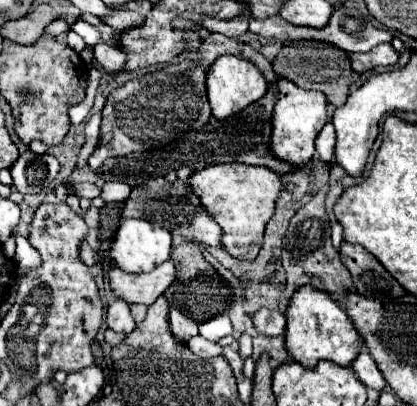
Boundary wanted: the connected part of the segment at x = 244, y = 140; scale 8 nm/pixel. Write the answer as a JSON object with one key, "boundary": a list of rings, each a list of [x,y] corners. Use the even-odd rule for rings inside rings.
{"boundary":[[[245,43],[245,47],[243,47],[243,57],[253,61],[259,67],[259,71],[265,73],[265,79],[269,81],[269,91],[265,93],[265,97],[251,103],[249,107],[245,107],[241,113],[237,113],[233,117],[227,117],[227,119],[211,117],[211,121],[207,125],[203,125],[203,129],[189,133],[185,139],[179,139],[179,141],[167,145],[165,149],[153,149],[153,151],[145,151],[145,153],[133,153],[133,155],[125,155],[125,157],[107,159],[97,171],[99,177],[103,177],[105,181],[123,181],[123,183],[135,187],[135,185],[143,185],[145,181],[149,181],[153,177],[167,175],[169,169],[191,167],[193,171],[197,171],[197,169],[205,169],[207,165],[233,163],[233,161],[247,163],[247,165],[263,165],[279,175],[301,169],[287,161],[277,159],[271,153],[271,115],[273,115],[273,107],[279,97],[277,75],[273,73],[271,63],[259,51],[255,51],[249,43]]]}

